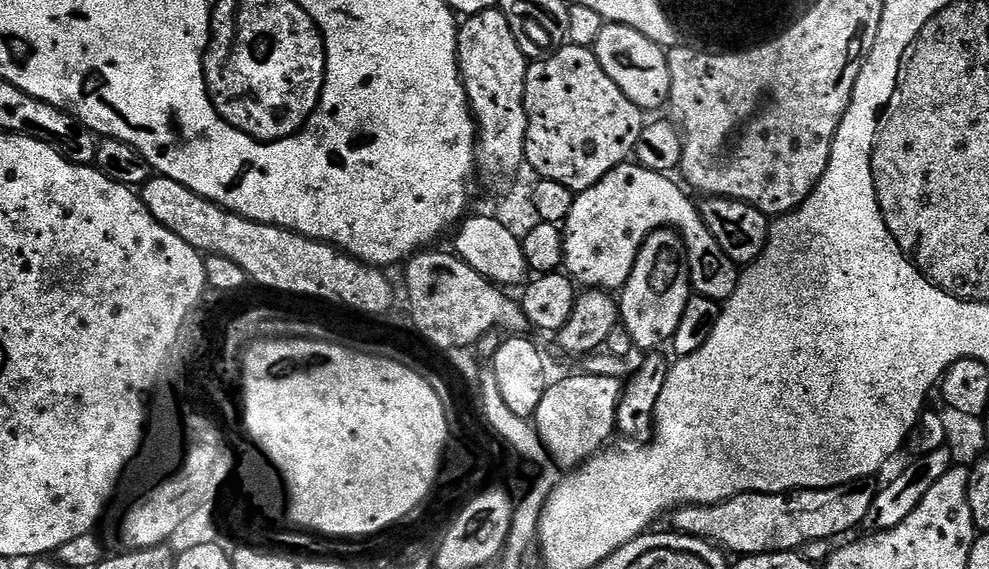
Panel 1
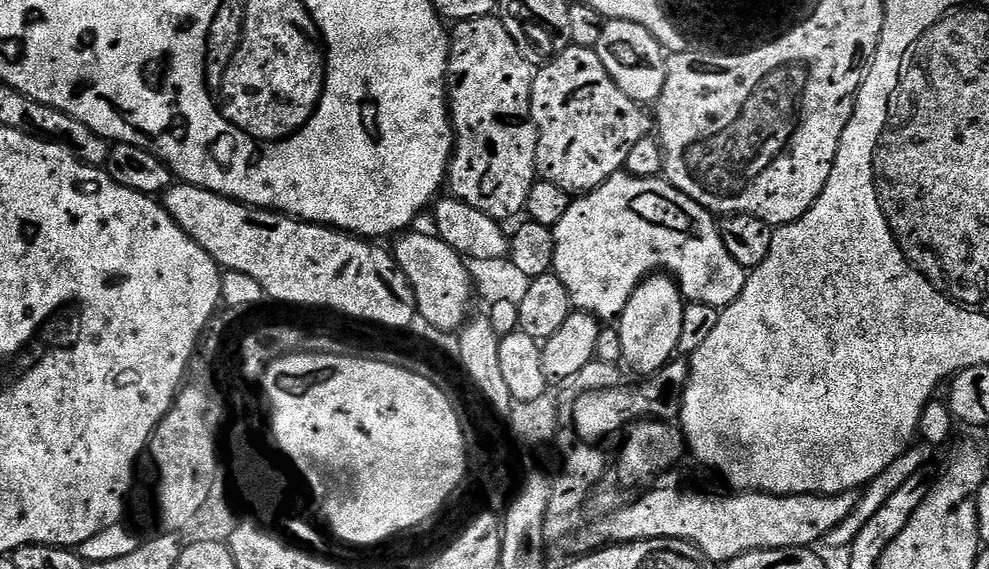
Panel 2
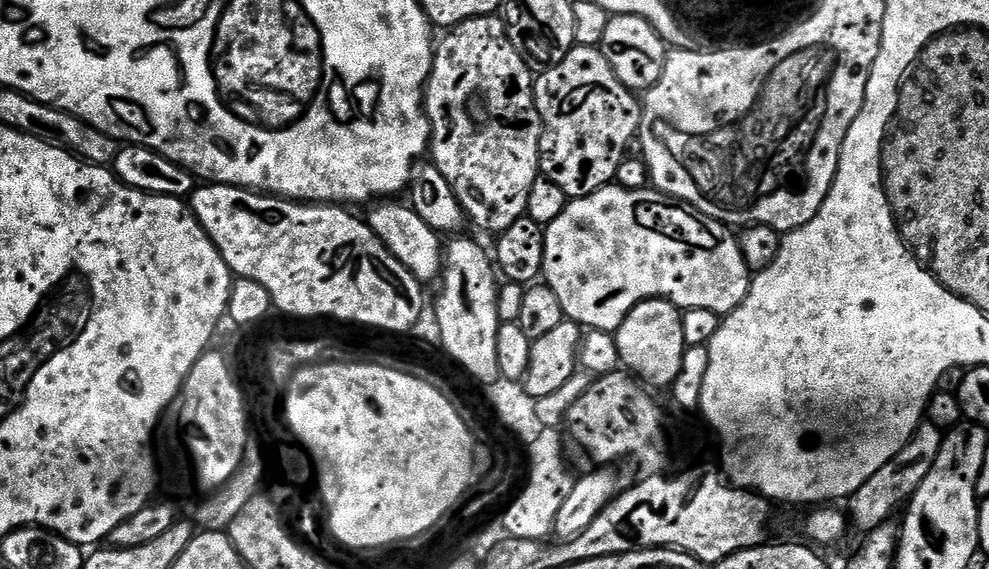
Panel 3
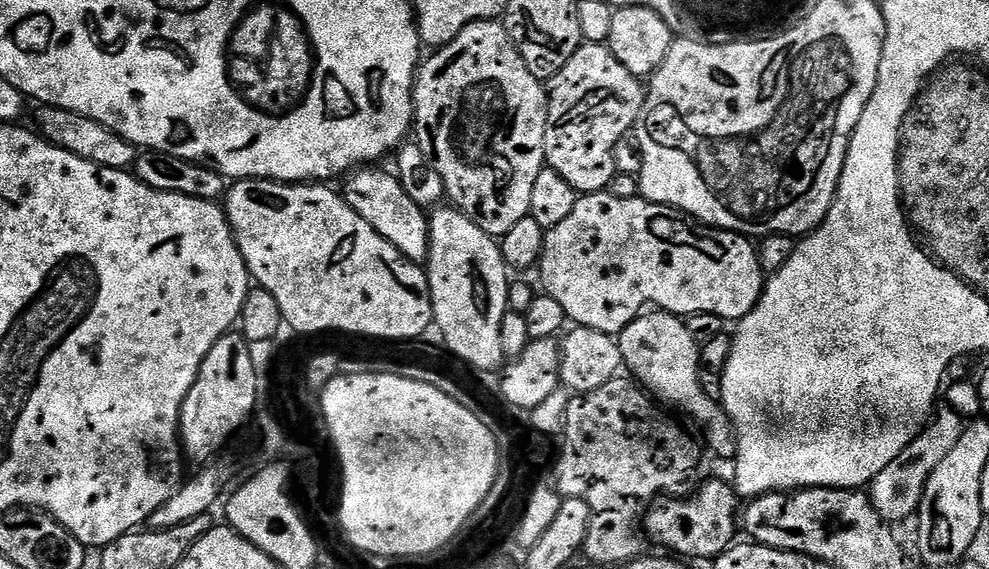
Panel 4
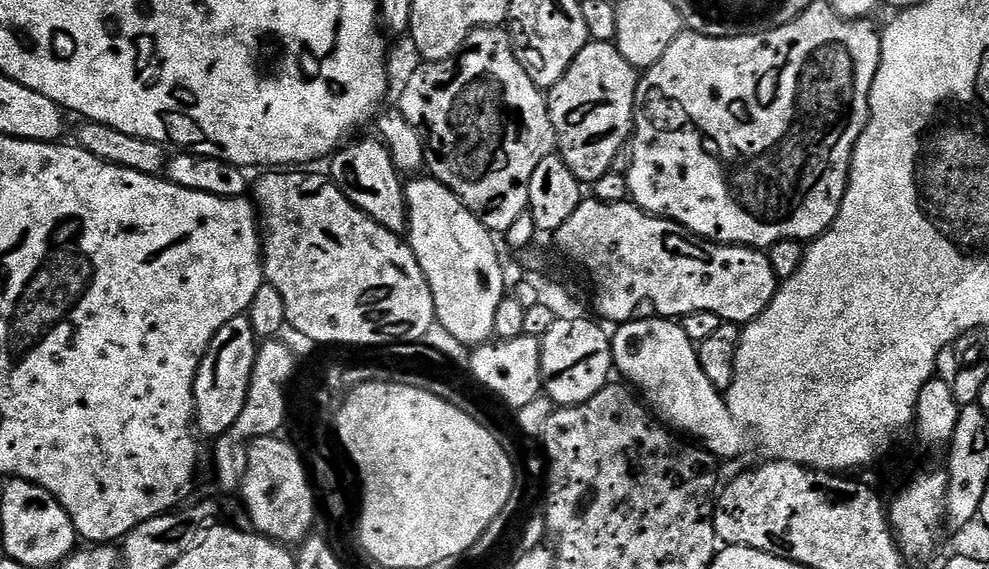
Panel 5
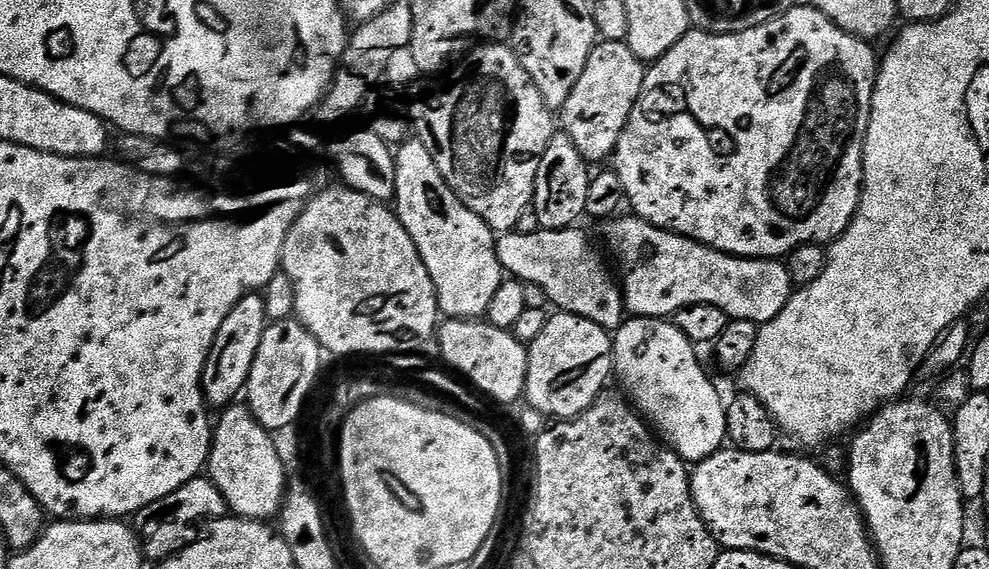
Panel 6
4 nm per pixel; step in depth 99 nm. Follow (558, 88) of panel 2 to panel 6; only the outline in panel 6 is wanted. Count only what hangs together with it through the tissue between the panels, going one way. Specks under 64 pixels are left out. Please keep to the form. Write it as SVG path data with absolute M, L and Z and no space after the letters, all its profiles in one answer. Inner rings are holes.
M627 42L597 43L596 49L582 70L582 78L574 82L570 98L566 98L563 108L559 109L558 120L564 123L563 131L578 146L578 150L589 162L604 160L613 155L618 146L618 138L642 94L645 61L639 60L630 50Z

